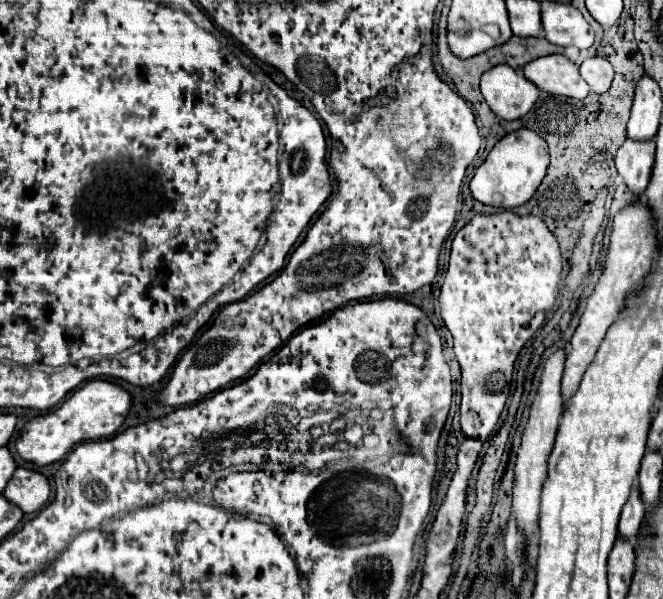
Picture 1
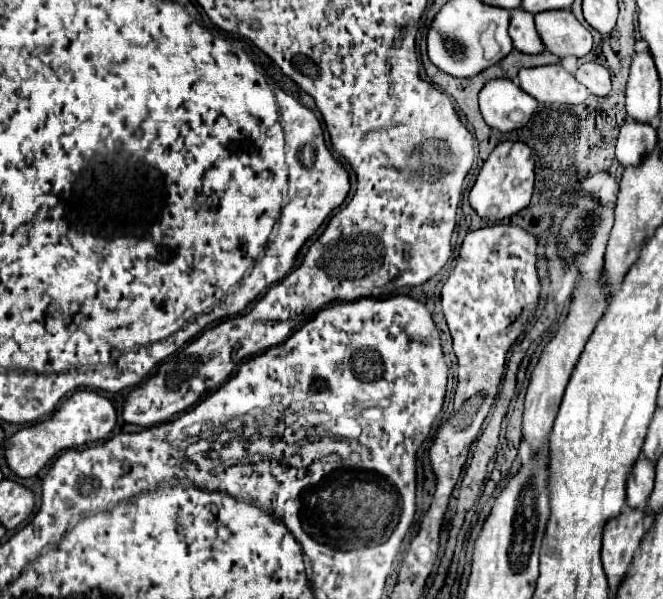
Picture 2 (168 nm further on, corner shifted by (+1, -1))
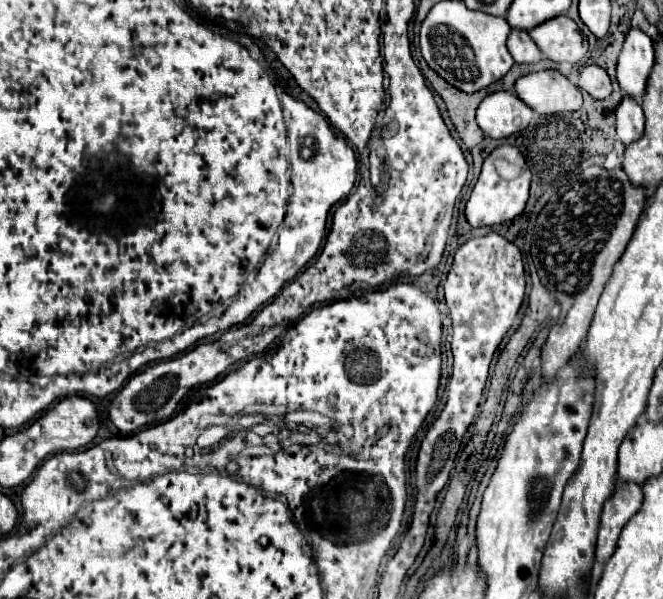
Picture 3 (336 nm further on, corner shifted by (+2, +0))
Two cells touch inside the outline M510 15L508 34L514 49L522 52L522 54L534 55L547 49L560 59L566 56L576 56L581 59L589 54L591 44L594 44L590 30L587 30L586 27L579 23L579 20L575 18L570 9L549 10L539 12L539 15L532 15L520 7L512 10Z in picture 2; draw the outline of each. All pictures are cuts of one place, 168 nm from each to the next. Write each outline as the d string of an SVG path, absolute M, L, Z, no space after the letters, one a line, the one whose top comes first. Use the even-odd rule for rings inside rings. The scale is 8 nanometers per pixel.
M521 7L511 11L508 34L514 49L522 54L539 54L546 50L539 34L536 32L534 15Z
M570 9L539 12L534 15L534 22L544 47L557 58L576 56L581 59L594 44L590 30L579 23Z

